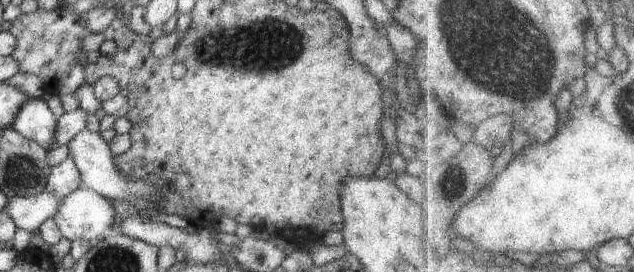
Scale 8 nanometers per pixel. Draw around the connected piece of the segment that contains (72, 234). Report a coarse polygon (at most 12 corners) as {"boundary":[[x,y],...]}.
{"boundary":[[82,186],[52,219],[68,241],[100,243],[118,222],[108,199]]}

